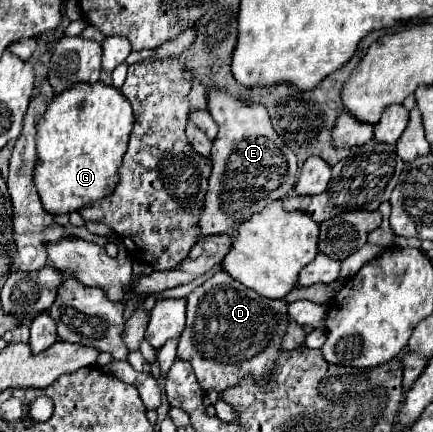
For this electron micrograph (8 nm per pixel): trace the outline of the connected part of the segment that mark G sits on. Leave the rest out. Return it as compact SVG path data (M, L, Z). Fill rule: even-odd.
M96 81L94 85L74 85L70 93L52 97L50 107L38 119L38 165L34 173L34 185L40 193L42 205L52 215L70 215L84 205L94 203L112 193L118 181L118 167L128 147L128 135L132 131L134 117L128 99L112 85Z

